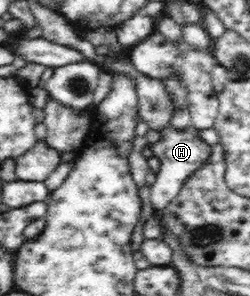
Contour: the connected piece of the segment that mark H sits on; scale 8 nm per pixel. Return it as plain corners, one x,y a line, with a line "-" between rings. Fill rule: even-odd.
171,125
159,129
159,133
162,140
159,140
156,144
148,143
147,146
152,149
153,156
158,157
161,165
159,165
159,171
156,173
154,185
150,191
151,207
155,209
165,209
181,191
183,184
187,181
187,178
196,170
202,167
202,165
209,159
211,155
212,146
203,142
199,136
197,136
198,129
189,125
185,129
177,129

